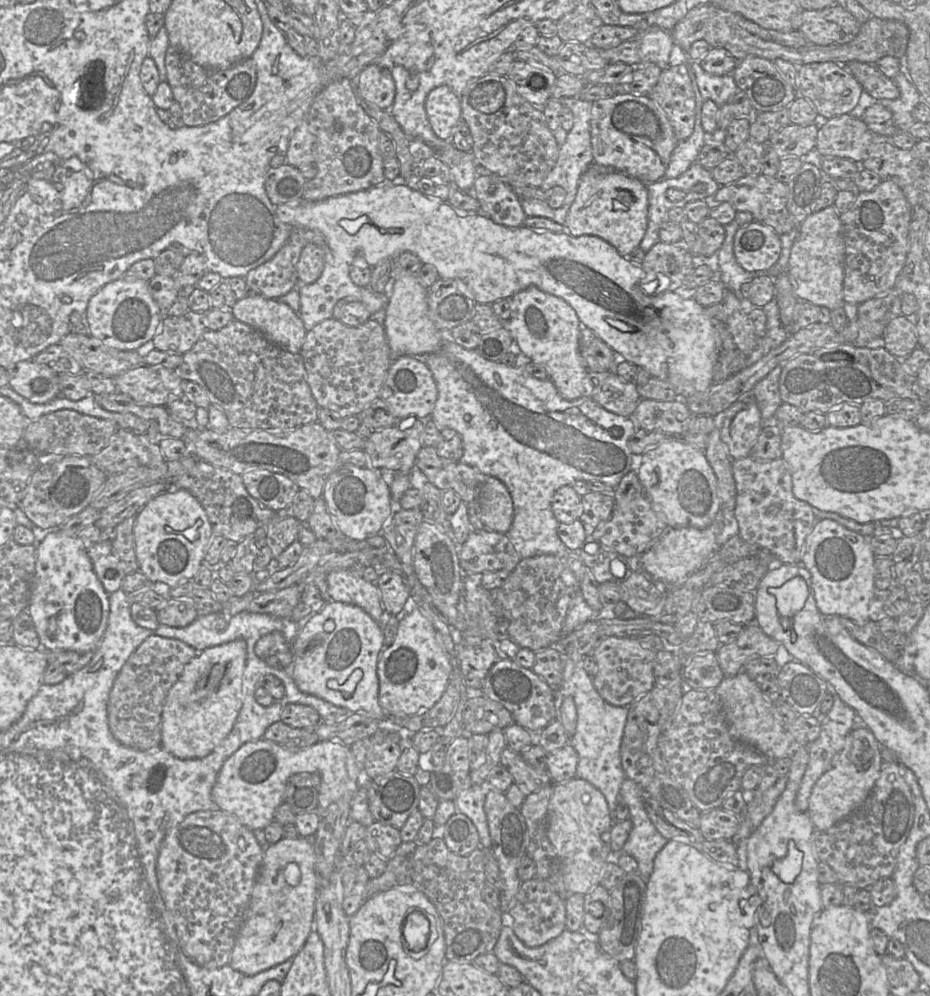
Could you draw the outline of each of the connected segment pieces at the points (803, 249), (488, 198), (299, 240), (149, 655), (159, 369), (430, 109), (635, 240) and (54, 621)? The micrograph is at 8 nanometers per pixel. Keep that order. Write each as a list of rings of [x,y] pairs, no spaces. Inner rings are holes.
[[[833,205],[811,213],[800,225],[791,249],[787,274],[795,296],[829,310],[843,307],[845,242],[840,215]]]
[[[480,172],[474,181],[474,192],[481,213],[493,222],[506,227],[523,226],[526,215],[521,207],[521,199],[500,178]]]
[[[292,228],[290,237],[269,261],[249,271],[244,278],[248,295],[277,299],[298,285],[297,264],[302,249],[311,241],[310,230]]]
[[[158,635],[148,636],[132,652],[113,683],[107,704],[109,730],[119,743],[137,750],[161,746],[161,717],[167,694],[178,680],[185,665],[197,653],[194,648],[181,640]]]
[[[141,365],[115,377],[118,390],[141,404],[167,406],[183,394],[182,379],[163,366]]]
[[[441,85],[429,92],[425,101],[425,111],[434,134],[445,141],[451,141],[457,125],[462,121],[460,97],[447,86]]]
[[[588,168],[580,177],[576,196],[563,225],[565,231],[572,236],[597,236],[612,245],[621,256],[626,256],[640,246],[648,227],[648,210],[648,191],[645,183],[621,172],[601,174]]]
[[[60,529],[43,531],[42,536],[37,536],[35,572],[32,578],[27,612],[33,620],[41,648],[71,650],[78,653],[95,650],[108,622],[108,593],[99,582],[87,548],[78,537],[67,535]]]

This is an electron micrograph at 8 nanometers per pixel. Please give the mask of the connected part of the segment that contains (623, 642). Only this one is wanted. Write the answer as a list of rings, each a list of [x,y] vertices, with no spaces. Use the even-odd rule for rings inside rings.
[[[605,637],[594,649],[593,656],[598,666],[598,672],[593,677],[593,685],[599,695],[608,704],[629,708],[642,695],[655,686],[654,663],[656,653],[644,648],[630,637]]]

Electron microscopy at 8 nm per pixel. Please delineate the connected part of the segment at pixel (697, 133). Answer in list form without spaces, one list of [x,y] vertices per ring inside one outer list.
[[[695,112],[693,133],[689,138],[680,141],[674,149],[665,172],[666,178],[677,178],[686,172],[697,161],[698,154],[705,143],[708,134],[701,122],[701,112]]]

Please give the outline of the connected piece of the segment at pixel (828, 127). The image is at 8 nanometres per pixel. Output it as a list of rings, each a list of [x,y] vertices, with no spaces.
[[[842,114],[818,127],[815,152],[818,156],[847,158],[860,165],[872,142],[873,132],[862,119]]]

